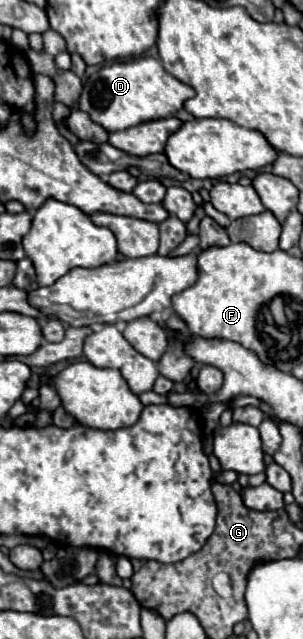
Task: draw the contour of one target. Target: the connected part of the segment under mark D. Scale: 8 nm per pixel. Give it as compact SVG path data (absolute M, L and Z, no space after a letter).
M139 57L125 63L105 65L101 71L93 73L85 81L83 93L75 103L75 107L85 111L91 117L91 121L99 123L111 133L111 131L129 129L145 121L171 117L183 107L185 99L191 99L191 97L193 97L193 89L181 83L179 79L175 79L173 75L169 75L161 67L159 59Z

